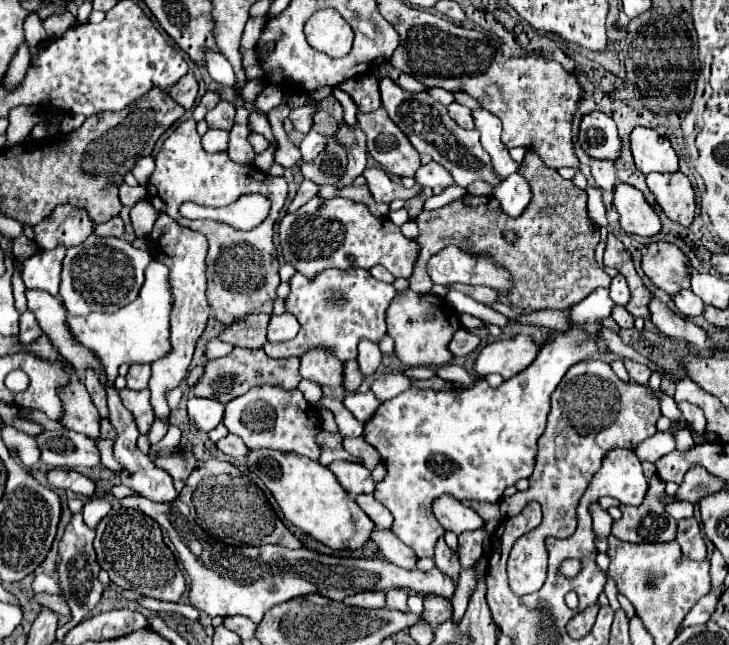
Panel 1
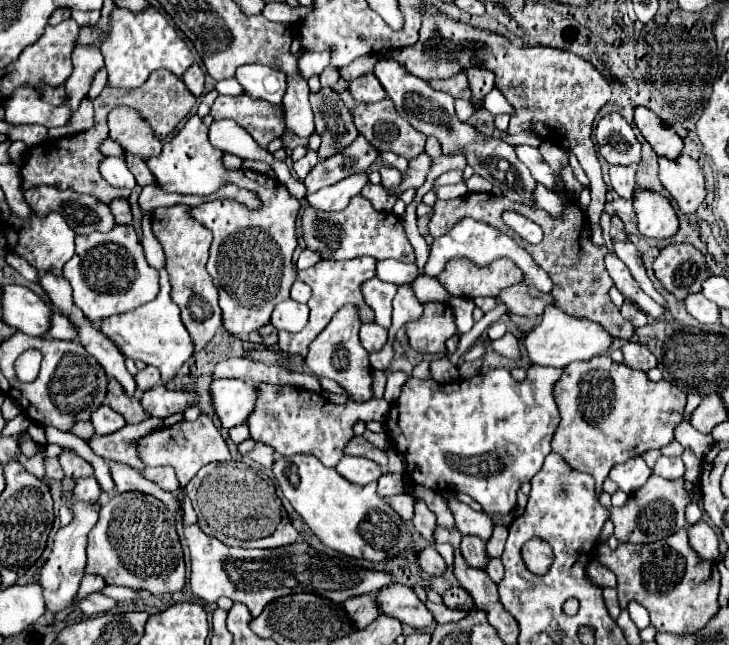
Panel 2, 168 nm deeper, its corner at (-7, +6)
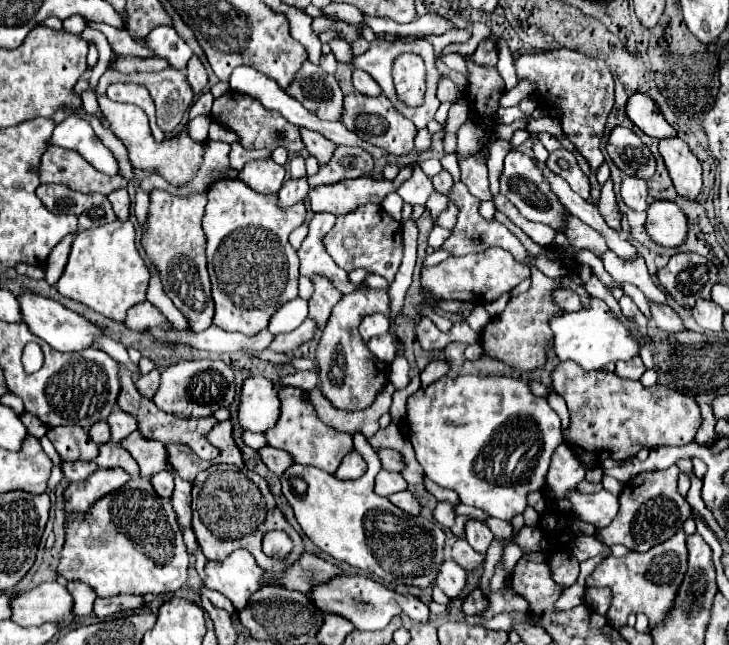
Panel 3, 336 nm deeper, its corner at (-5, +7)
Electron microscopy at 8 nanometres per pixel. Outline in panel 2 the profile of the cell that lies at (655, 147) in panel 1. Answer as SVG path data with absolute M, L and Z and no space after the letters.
M636 107L634 109L634 123L658 155L664 155L670 159L676 159L676 155L680 155L682 139L676 135L676 131L670 125L666 125L650 109Z

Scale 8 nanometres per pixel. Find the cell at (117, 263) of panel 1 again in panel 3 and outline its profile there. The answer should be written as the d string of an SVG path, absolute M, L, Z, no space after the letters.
M112 222L94 230L78 232L72 242L66 270L58 280L56 288L62 296L86 304L94 312L122 322L126 310L142 300L146 300L148 288L148 268L134 246L134 226L132 222Z

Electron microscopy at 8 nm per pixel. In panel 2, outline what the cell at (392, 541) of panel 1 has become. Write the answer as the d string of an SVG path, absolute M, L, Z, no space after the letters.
M426 547L420 555L418 555L420 567L428 573L428 575L436 575L436 577L444 577L446 573L446 563L442 559L442 555L434 549L434 547Z

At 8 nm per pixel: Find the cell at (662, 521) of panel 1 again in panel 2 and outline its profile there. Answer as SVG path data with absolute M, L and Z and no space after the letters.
M650 475L644 487L634 491L622 507L613 507L611 495L602 491L599 501L612 513L612 523L616 527L614 537L620 543L654 543L658 539L666 539L674 535L680 527L684 527L684 509L688 505L688 493L684 489L684 479L664 479L658 475Z

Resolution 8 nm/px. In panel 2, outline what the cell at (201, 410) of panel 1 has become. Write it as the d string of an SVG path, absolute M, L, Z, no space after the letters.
M216 379L210 391L212 391L216 413L222 421L222 427L226 429L246 423L260 395L254 383L242 379Z

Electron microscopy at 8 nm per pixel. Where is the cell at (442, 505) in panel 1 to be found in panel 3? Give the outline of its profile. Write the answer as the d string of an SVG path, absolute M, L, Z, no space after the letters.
M472 520L472 522L466 522L464 538L468 540L468 544L470 544L474 550L486 554L486 548L488 548L488 544L490 544L490 540L492 540L494 536L492 536L490 528L488 528L484 522Z

